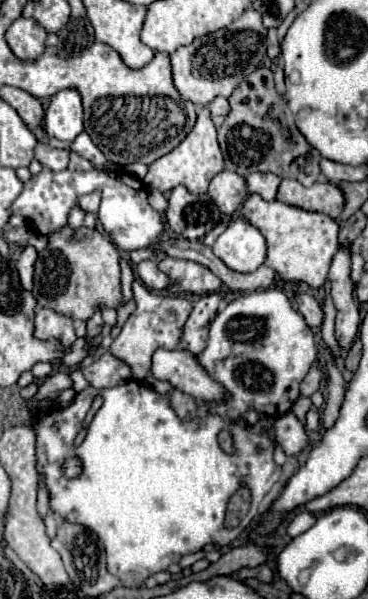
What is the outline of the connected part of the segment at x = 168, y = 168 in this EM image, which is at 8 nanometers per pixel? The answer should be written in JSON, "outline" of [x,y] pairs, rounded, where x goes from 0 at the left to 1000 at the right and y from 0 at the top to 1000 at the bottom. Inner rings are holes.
{"outline":[[[541,180],[524,217],[481,247],[470,247],[459,257],[438,260],[427,270],[405,277],[405,287],[389,297],[389,307],[399,314],[427,314],[432,321],[459,321],[476,311],[497,307],[519,324],[557,324],[573,297],[601,284],[606,284],[606,257],[590,240],[590,217],[568,197],[568,184]]]}

